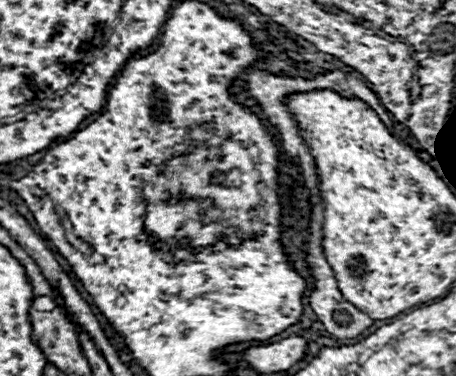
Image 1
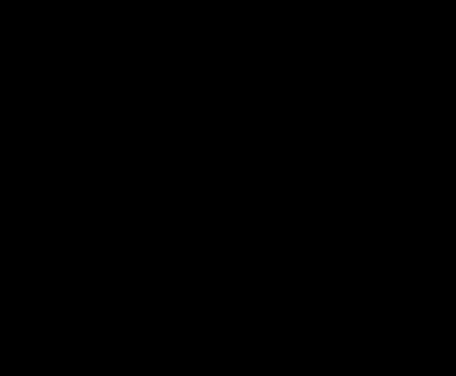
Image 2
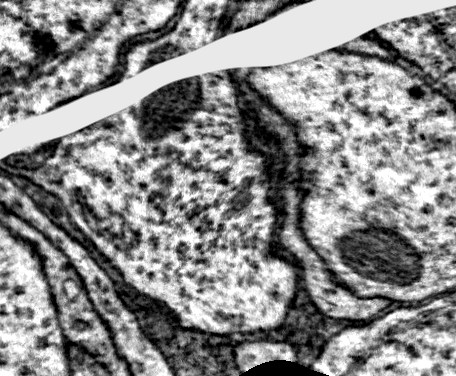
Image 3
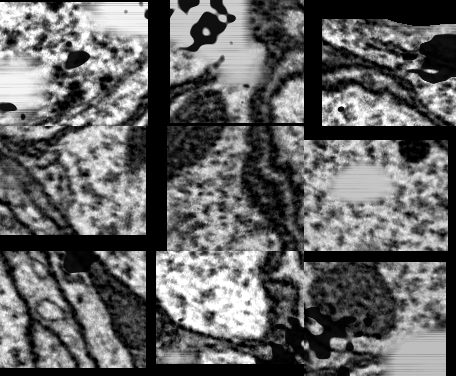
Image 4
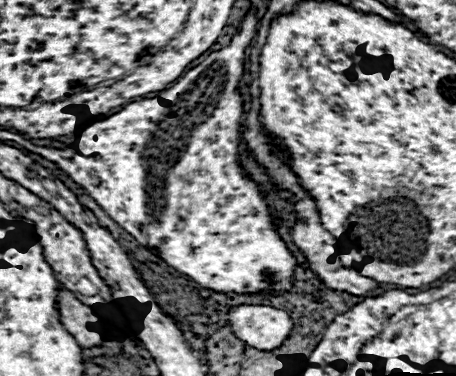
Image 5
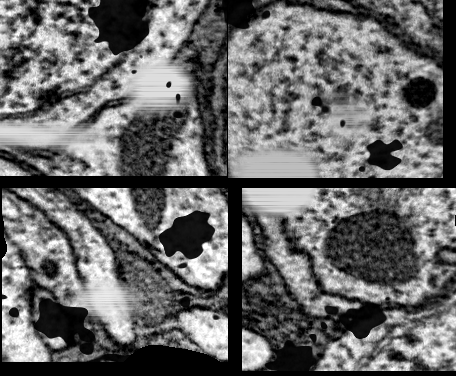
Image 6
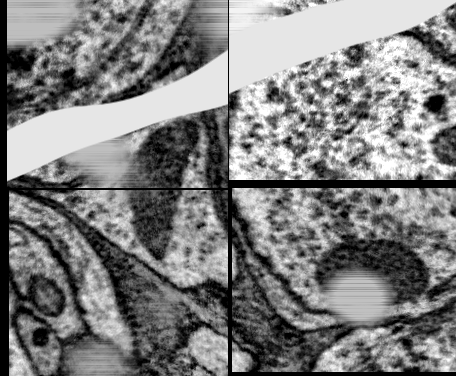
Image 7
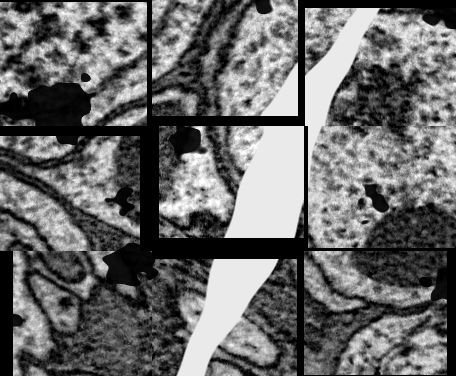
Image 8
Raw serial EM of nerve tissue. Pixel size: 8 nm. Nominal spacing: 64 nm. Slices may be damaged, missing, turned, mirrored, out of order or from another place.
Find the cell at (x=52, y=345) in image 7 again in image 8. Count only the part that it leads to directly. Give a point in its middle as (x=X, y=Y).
(x=62, y=307)

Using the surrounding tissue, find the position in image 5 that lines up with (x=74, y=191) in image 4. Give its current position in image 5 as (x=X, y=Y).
(x=105, y=181)

